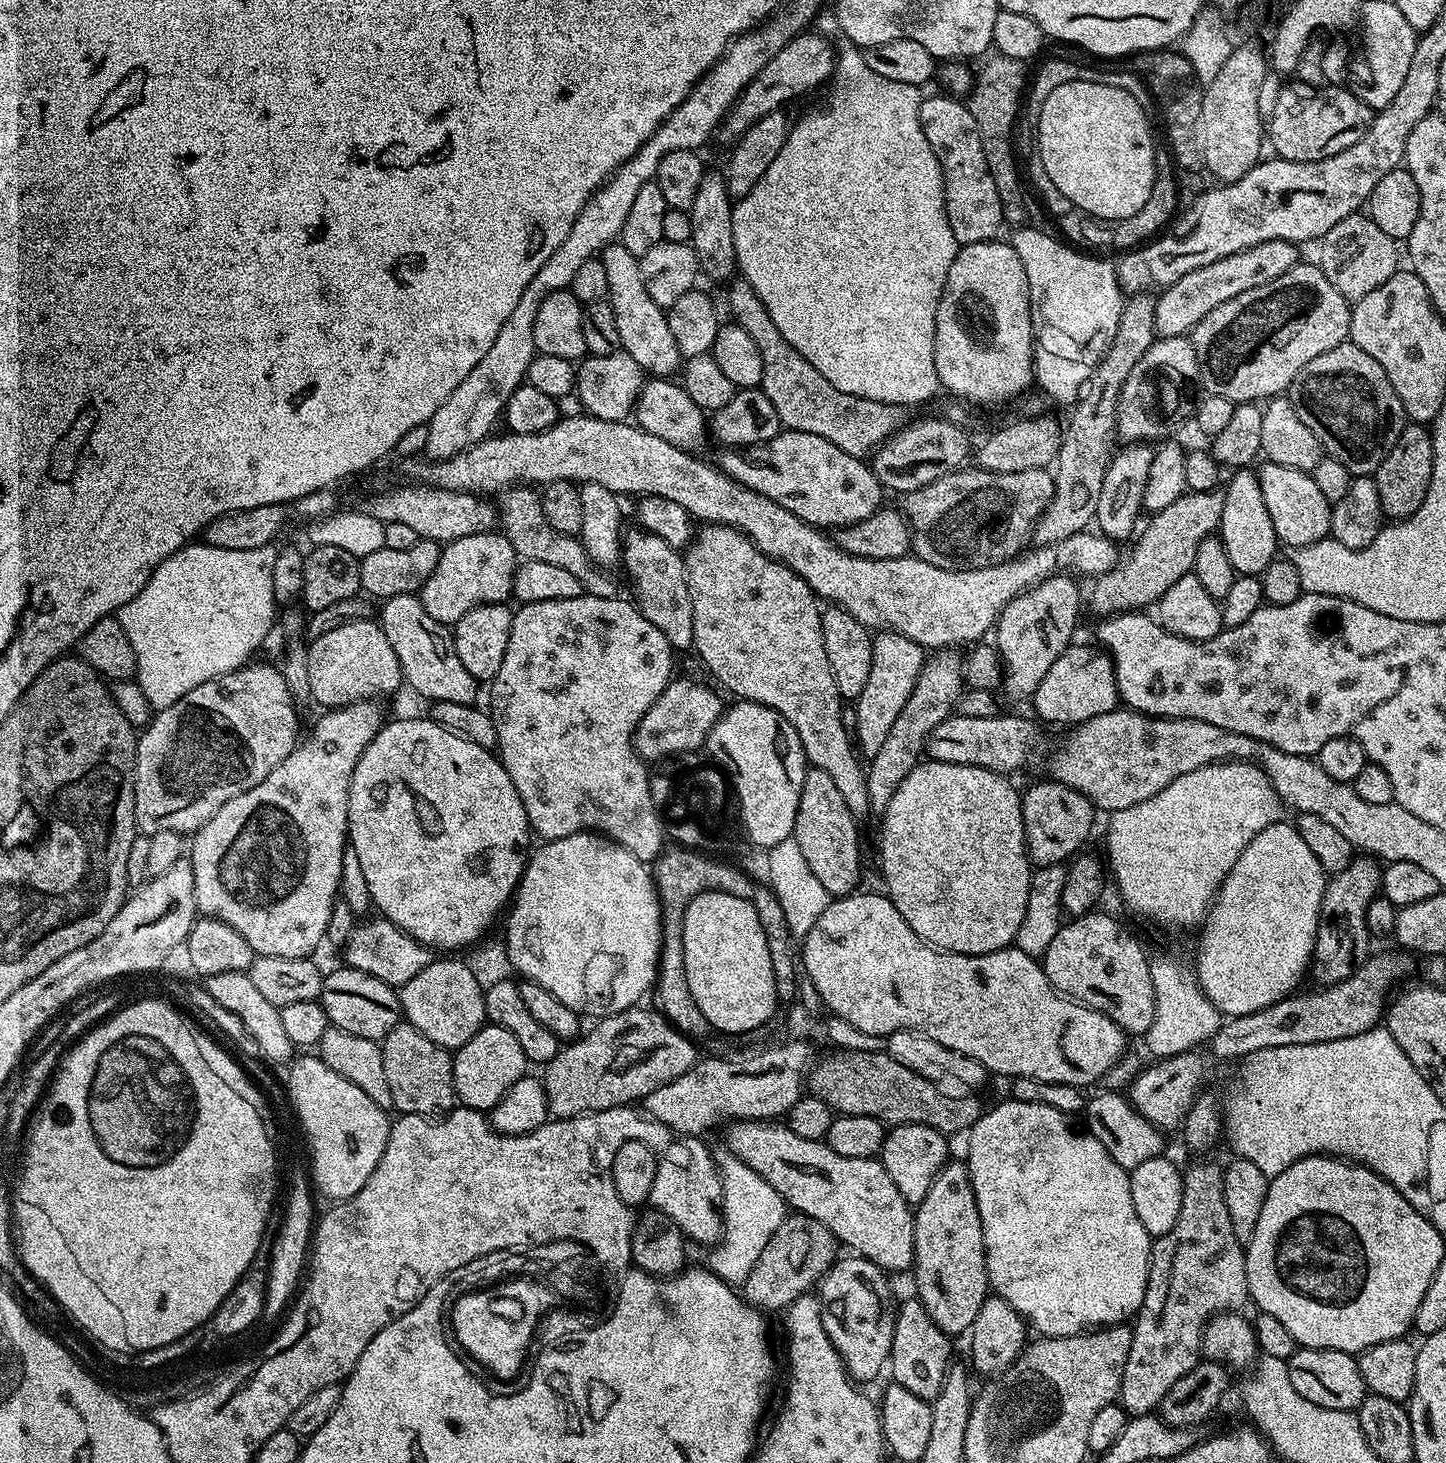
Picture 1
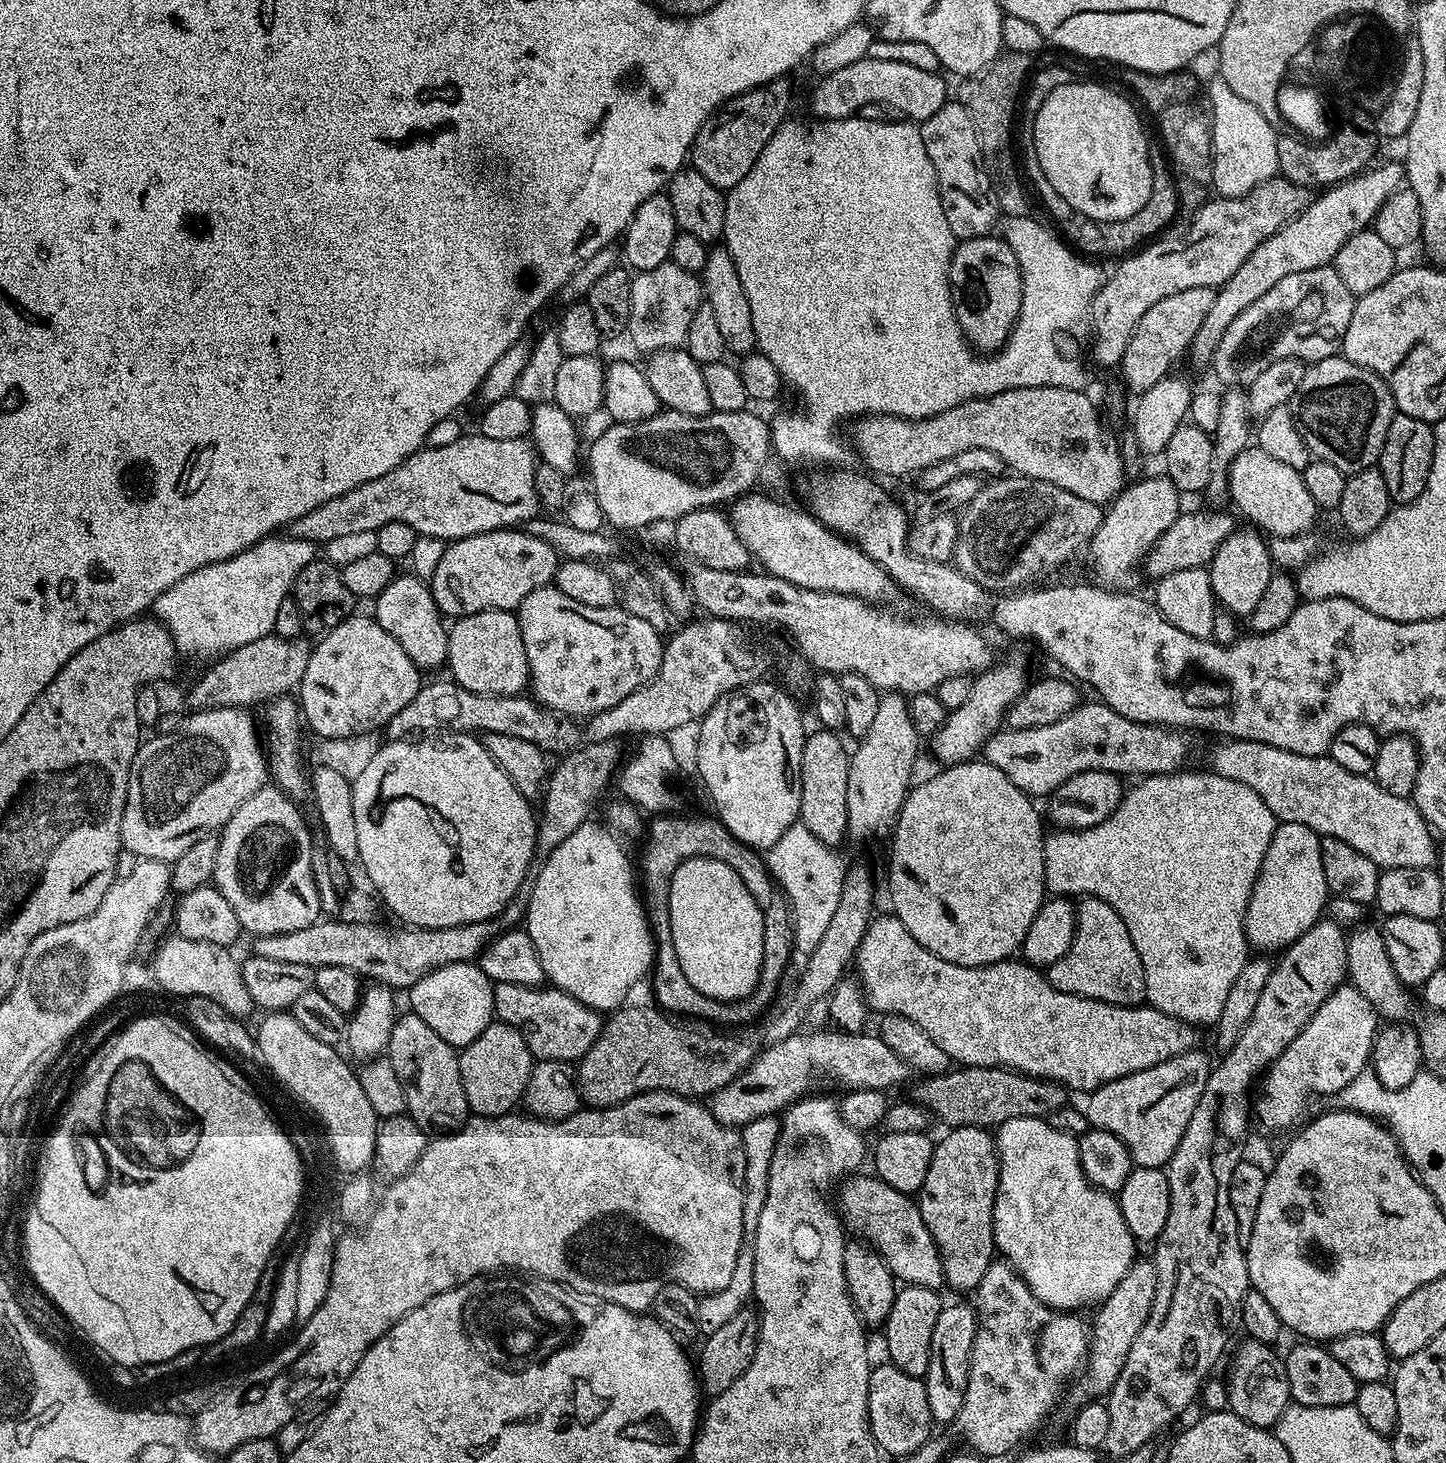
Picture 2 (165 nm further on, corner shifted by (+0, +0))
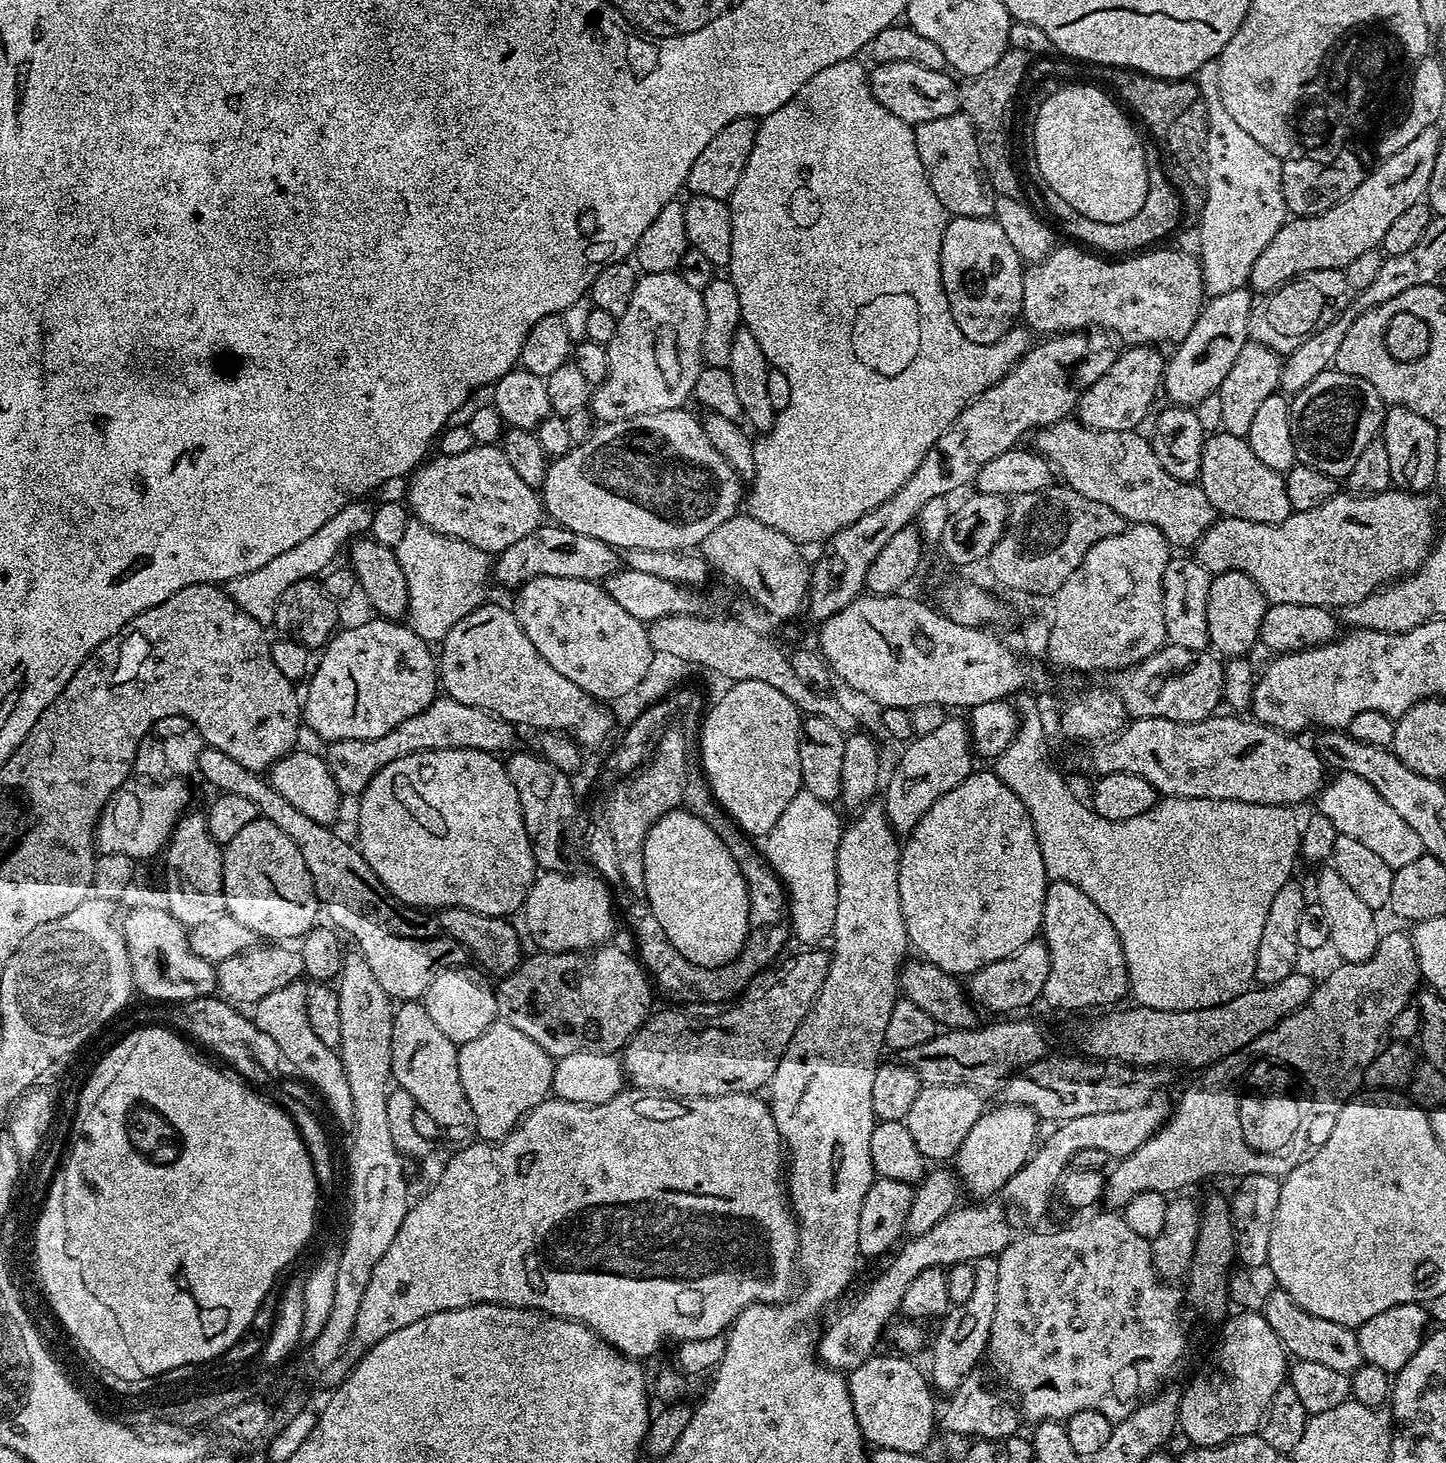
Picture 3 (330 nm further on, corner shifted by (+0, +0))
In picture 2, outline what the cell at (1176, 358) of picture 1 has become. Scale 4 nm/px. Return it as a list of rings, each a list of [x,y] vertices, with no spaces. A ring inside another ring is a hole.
[[[1403,163],[1379,164],[1369,167],[1359,176],[1352,176],[1321,191],[1304,211],[1261,242],[1258,250],[1254,250],[1254,254],[1250,254],[1250,258],[1246,258],[1246,262],[1234,270],[1232,277],[1216,289],[1214,306],[1210,306],[1194,338],[1190,356],[1204,362],[1211,361],[1214,350],[1218,350],[1218,342],[1222,342],[1222,334],[1226,334],[1226,326],[1230,326],[1230,322],[1234,322],[1234,318],[1238,318],[1246,306],[1258,302],[1262,294],[1278,286],[1278,282],[1282,282],[1282,278],[1289,274],[1329,267],[1344,243],[1354,234],[1365,231],[1375,221],[1382,202],[1386,202],[1386,198],[1399,190],[1406,180]]]

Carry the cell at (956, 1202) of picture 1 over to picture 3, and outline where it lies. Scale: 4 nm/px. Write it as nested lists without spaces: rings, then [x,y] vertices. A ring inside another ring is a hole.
[[[1000,1102],[997,1105],[997,1108],[989,1107],[978,1118],[978,1122],[974,1122],[974,1127],[971,1128],[970,1134],[966,1134],[966,1138],[963,1139],[954,1157],[954,1171],[959,1183],[962,1185],[963,1191],[967,1195],[969,1192],[972,1195],[969,1197],[972,1198],[990,1197],[1002,1186],[1006,1186],[1006,1182],[1010,1178],[1014,1178],[1014,1174],[1018,1174],[1018,1170],[1022,1170],[1022,1166],[1028,1161],[1034,1148],[1032,1142],[1036,1138],[1036,1124],[1038,1125],[1038,1117],[1034,1112],[1017,1104]]]

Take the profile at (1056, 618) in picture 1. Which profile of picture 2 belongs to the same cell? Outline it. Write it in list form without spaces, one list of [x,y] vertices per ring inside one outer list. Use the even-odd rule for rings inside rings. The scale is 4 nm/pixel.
[[[1016,660],[993,663],[972,680],[970,694],[962,701],[962,706],[951,709],[946,722],[931,737],[932,752],[941,765],[964,764],[981,755],[984,743],[995,732],[1001,731],[1010,706],[1024,693],[1030,683],[1030,675]]]

